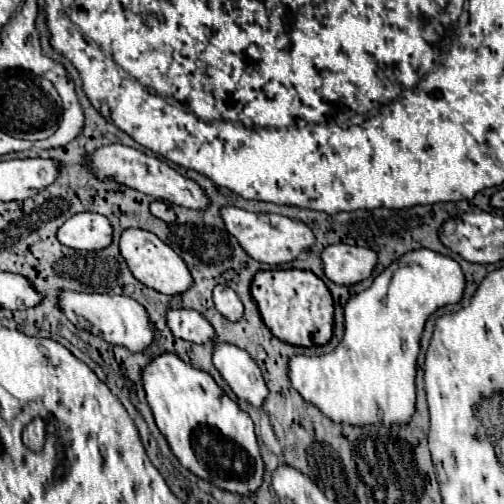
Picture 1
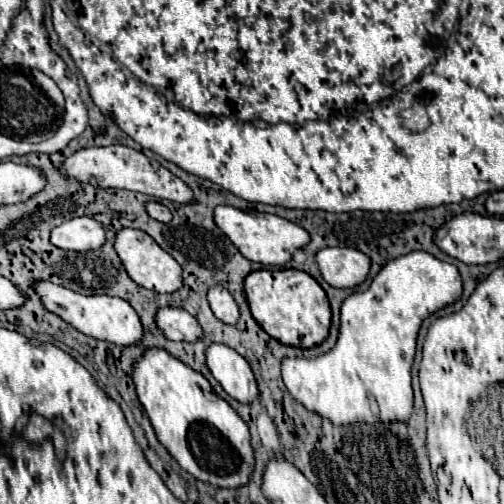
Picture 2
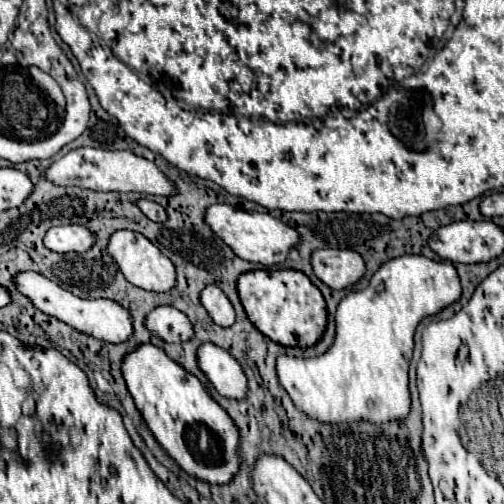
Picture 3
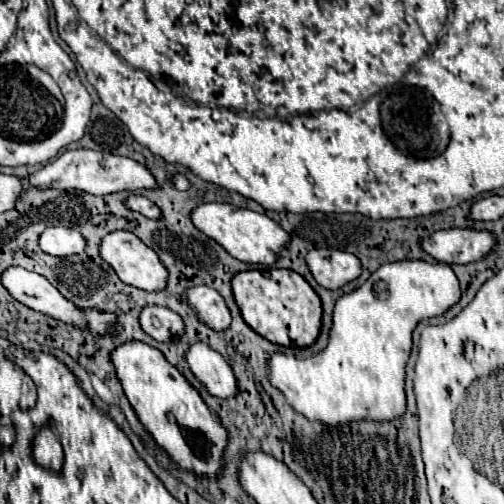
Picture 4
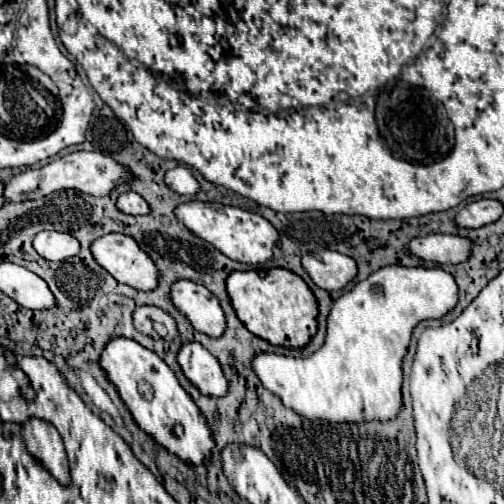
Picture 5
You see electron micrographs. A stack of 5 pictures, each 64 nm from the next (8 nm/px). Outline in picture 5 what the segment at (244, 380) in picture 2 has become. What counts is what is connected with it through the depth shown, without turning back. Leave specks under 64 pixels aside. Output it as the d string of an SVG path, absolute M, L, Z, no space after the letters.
M184 342L176 360L184 372L184 376L200 390L204 396L224 396L226 394L226 378L218 360L198 342Z

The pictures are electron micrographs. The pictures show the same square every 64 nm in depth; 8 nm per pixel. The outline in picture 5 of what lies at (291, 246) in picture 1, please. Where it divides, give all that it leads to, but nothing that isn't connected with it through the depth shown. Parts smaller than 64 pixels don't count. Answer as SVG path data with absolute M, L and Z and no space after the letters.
M192 200L192 202L180 204L180 206L176 206L176 218L194 236L200 236L202 240L208 240L214 248L224 252L224 256L228 256L230 260L238 260L242 264L256 266L256 264L268 262L272 258L272 250L274 250L276 240L278 240L278 232L262 216L240 210L240 208L216 204L216 202Z

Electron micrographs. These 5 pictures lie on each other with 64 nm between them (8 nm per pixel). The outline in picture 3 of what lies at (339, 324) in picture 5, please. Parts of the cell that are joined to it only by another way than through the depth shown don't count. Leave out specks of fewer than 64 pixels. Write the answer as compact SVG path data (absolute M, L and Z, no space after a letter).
M400 256L382 264L364 290L350 292L340 300L336 310L336 336L332 346L322 356L302 358L298 362L286 362L286 356L278 356L276 374L280 386L288 392L300 412L324 424L354 420L370 420L380 424L406 418L410 412L408 362L414 350L414 330L422 318L438 314L446 306L460 300L460 292L460 280L450 262L434 262L424 256Z

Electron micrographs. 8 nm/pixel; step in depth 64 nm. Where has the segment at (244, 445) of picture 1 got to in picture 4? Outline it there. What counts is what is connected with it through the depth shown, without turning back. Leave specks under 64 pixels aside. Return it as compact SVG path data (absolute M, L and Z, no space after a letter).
M134 340L116 346L110 352L110 362L140 424L154 436L156 444L162 446L184 470L200 476L216 476L222 468L226 430L184 376L168 364L156 348Z

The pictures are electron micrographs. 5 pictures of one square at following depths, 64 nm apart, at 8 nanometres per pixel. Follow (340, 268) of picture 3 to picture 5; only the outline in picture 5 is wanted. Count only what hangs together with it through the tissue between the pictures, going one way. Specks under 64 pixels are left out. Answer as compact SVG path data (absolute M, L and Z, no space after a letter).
M334 250L304 254L302 266L316 286L322 290L342 290L356 276L356 262Z

